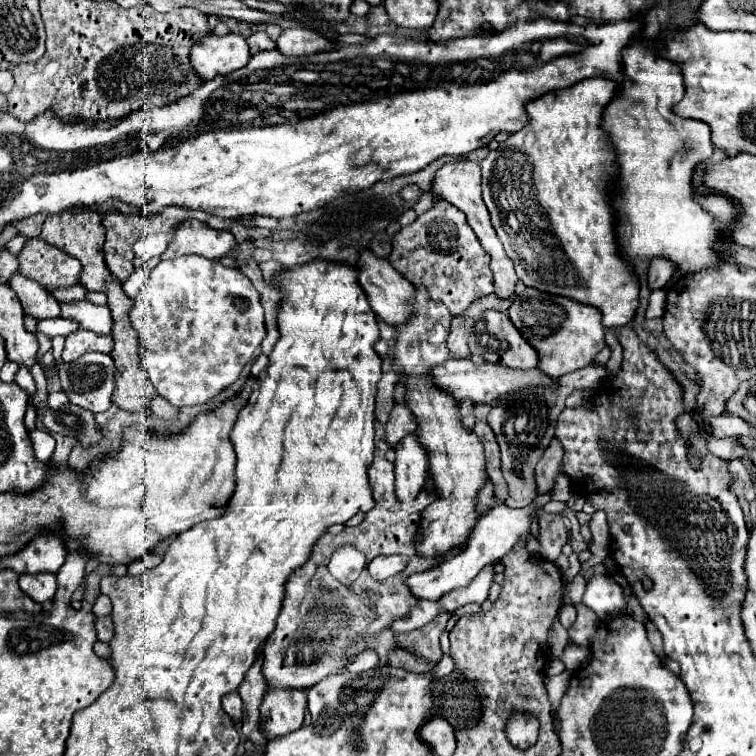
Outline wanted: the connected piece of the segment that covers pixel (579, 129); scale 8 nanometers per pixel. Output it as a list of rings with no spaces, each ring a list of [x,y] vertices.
[[[605,77],[583,79],[573,87],[549,91],[525,103],[529,121],[507,141],[489,151],[481,161],[483,201],[491,213],[493,227],[505,245],[507,255],[515,263],[517,277],[539,291],[577,299],[593,305],[603,313],[603,325],[623,327],[635,315],[639,305],[639,283],[631,267],[621,263],[613,233],[615,215],[607,181],[615,175],[613,153],[605,133],[599,127],[603,107],[611,101],[617,85]]]

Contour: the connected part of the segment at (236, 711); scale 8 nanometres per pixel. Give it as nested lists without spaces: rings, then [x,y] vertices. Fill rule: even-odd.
[[[237,691],[225,695],[223,707],[225,707],[225,711],[227,711],[235,721],[241,721],[241,719],[243,719],[243,701],[241,701],[241,697],[239,697]]]

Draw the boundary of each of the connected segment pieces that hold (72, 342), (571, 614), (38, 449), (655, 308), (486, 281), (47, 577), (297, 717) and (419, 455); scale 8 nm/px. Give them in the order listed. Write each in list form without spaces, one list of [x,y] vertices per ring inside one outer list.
[[[73,331],[65,339],[65,349],[63,349],[63,361],[71,363],[79,359],[81,355],[89,351],[99,351],[99,353],[111,353],[113,349],[113,339],[107,335],[93,335],[93,331]]]
[[[563,605],[561,611],[559,611],[559,621],[565,629],[569,629],[573,623],[575,623],[575,607],[573,605]]]
[[[39,429],[29,431],[29,437],[33,441],[33,449],[35,449],[37,459],[41,459],[43,463],[49,463],[53,459],[53,451],[55,451],[55,439],[49,433],[39,431]]]
[[[665,290],[653,291],[653,300],[649,302],[649,306],[645,312],[645,318],[658,319],[662,318],[666,308],[666,292]]]
[[[447,201],[435,203],[419,215],[415,223],[403,227],[393,237],[393,253],[389,263],[411,283],[423,285],[433,301],[445,303],[451,315],[463,315],[469,305],[493,293],[493,275],[489,271],[489,255],[477,243],[477,235],[467,225],[465,213]]]
[[[23,573],[19,587],[37,603],[47,603],[57,593],[57,577],[53,573]]]
[[[269,689],[261,703],[261,725],[269,739],[297,731],[307,711],[307,689]]]
[[[409,433],[395,445],[395,453],[397,499],[413,501],[427,479],[429,451],[419,443],[417,433]]]

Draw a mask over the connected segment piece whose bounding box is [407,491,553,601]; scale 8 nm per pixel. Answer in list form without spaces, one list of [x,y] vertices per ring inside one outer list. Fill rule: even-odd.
[[[543,493],[541,497],[537,497],[529,507],[523,507],[523,509],[511,509],[507,507],[503,501],[499,505],[495,505],[489,513],[485,513],[479,523],[475,525],[473,529],[473,535],[467,543],[467,549],[453,557],[451,561],[445,561],[441,563],[439,567],[431,569],[431,571],[425,571],[425,573],[417,573],[417,575],[411,575],[407,579],[409,583],[409,589],[415,593],[415,595],[421,595],[421,599],[429,599],[429,601],[435,601],[439,599],[443,593],[447,591],[453,591],[453,589],[459,589],[459,587],[467,587],[475,575],[489,563],[497,563],[501,561],[503,555],[507,555],[511,551],[511,547],[515,545],[517,539],[523,539],[523,537],[529,537],[531,535],[531,521],[537,517],[537,511],[543,509],[549,501],[553,499],[553,493]]]

